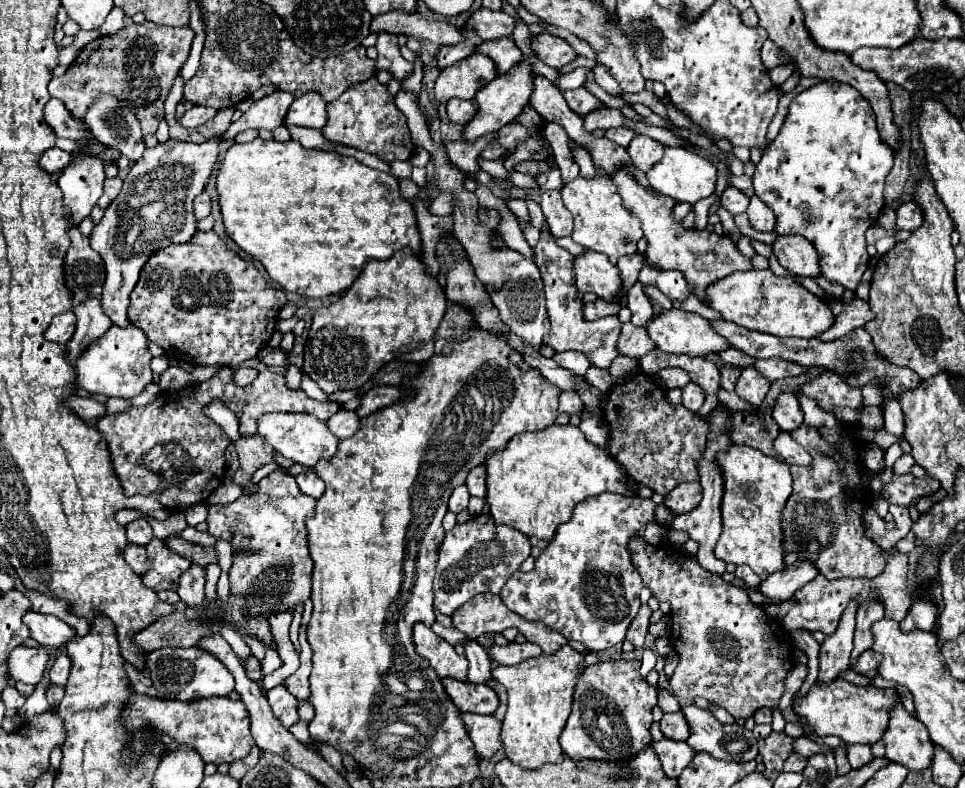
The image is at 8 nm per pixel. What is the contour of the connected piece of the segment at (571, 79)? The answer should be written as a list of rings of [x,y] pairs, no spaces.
[[[577,68],[565,76],[557,76],[557,86],[561,90],[567,90],[567,88],[579,88],[585,84],[585,74],[587,74],[587,68]]]

